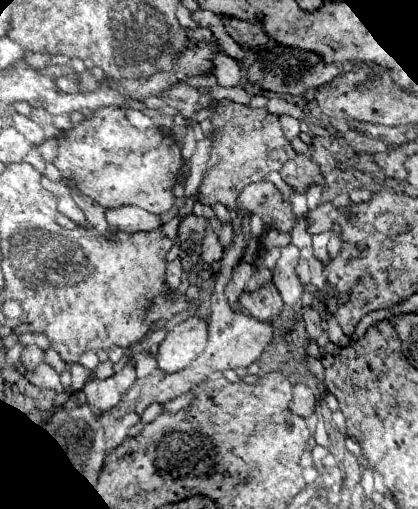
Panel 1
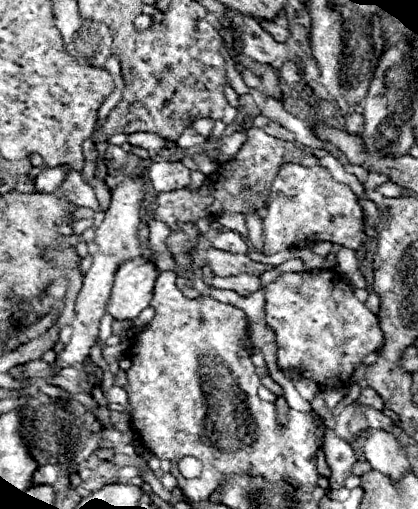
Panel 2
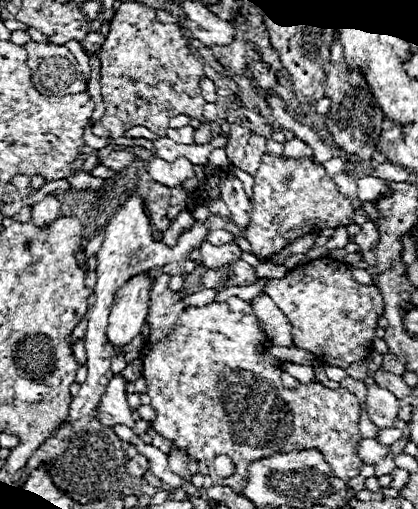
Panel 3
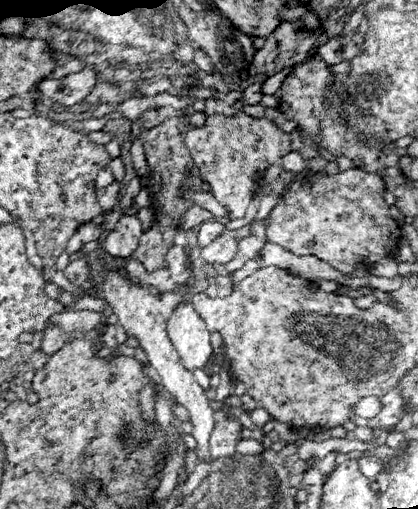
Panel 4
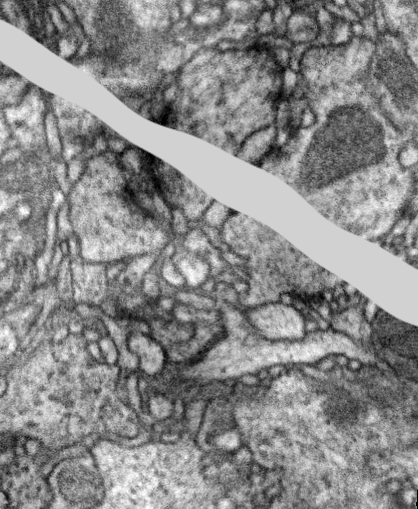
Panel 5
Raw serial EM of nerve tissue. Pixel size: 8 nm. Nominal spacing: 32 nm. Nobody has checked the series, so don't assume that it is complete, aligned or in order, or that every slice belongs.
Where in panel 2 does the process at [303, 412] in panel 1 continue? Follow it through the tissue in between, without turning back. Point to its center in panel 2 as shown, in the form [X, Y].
[48, 180]

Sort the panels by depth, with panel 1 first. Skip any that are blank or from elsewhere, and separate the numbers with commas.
1, 3, 5, 4, 2

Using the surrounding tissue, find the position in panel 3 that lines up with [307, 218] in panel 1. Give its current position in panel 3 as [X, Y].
[207, 148]

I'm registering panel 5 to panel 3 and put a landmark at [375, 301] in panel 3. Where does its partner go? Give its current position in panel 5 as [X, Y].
[199, 63]

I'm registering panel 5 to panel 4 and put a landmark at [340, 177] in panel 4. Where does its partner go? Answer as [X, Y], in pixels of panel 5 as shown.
[181, 89]

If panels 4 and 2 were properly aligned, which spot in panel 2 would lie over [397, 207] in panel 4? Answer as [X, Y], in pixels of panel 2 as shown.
[367, 368]

